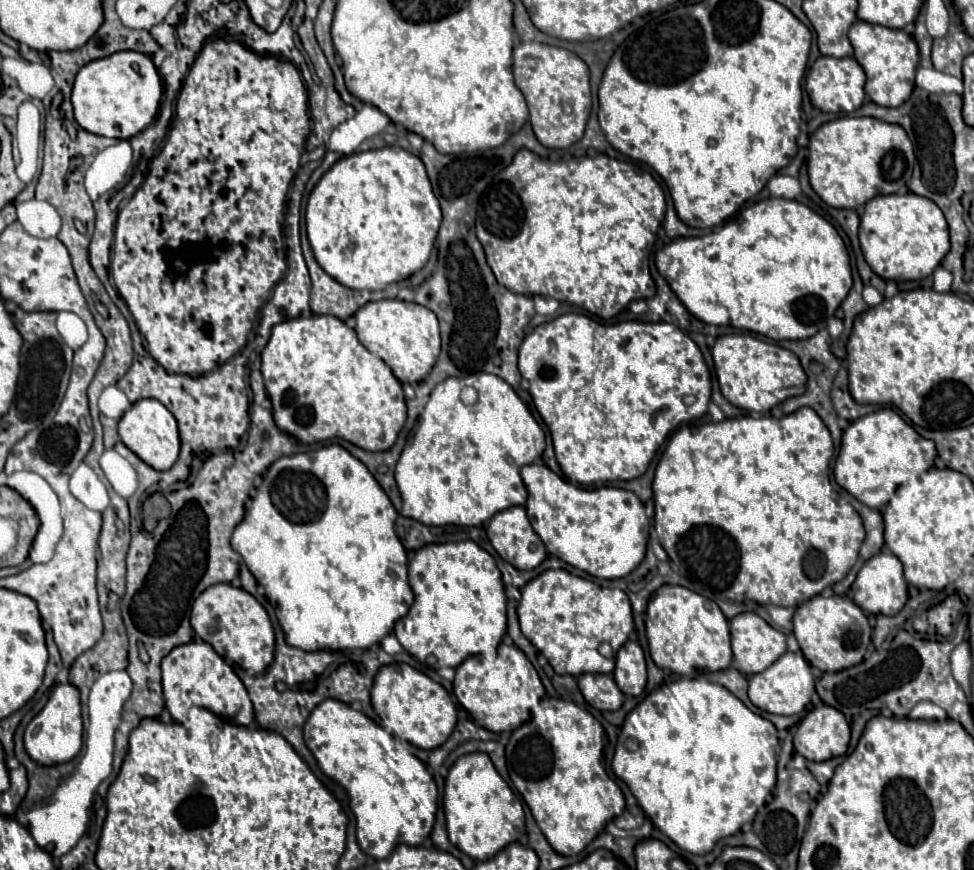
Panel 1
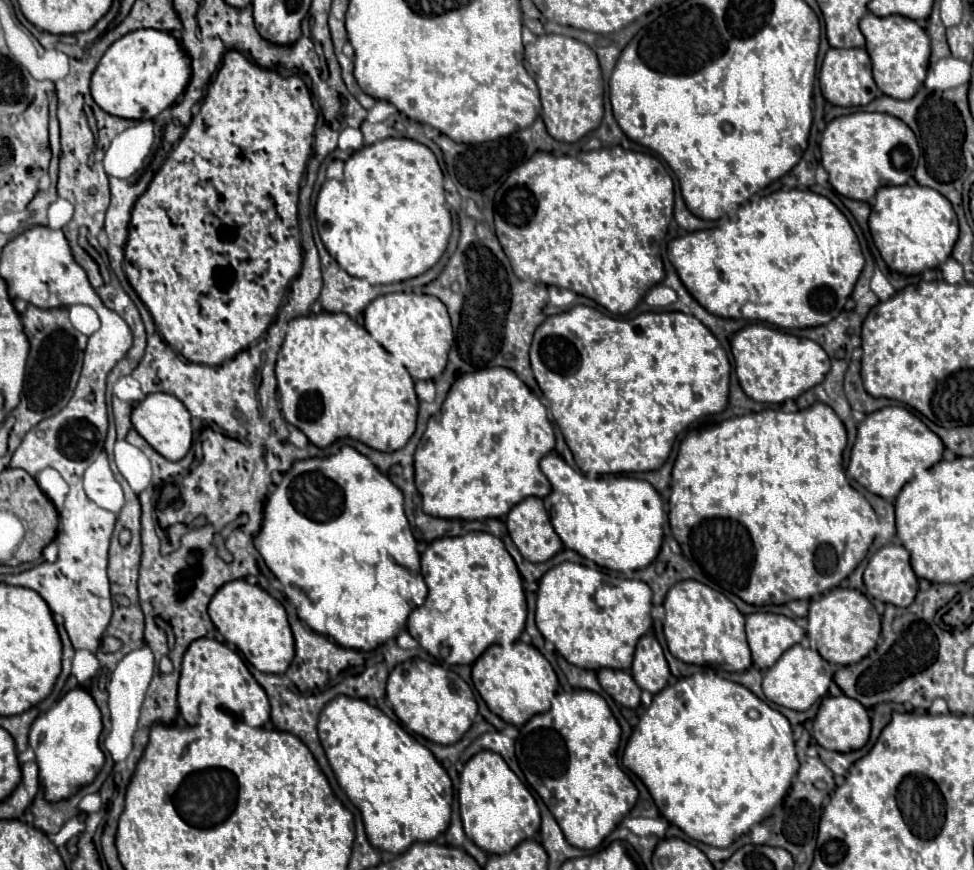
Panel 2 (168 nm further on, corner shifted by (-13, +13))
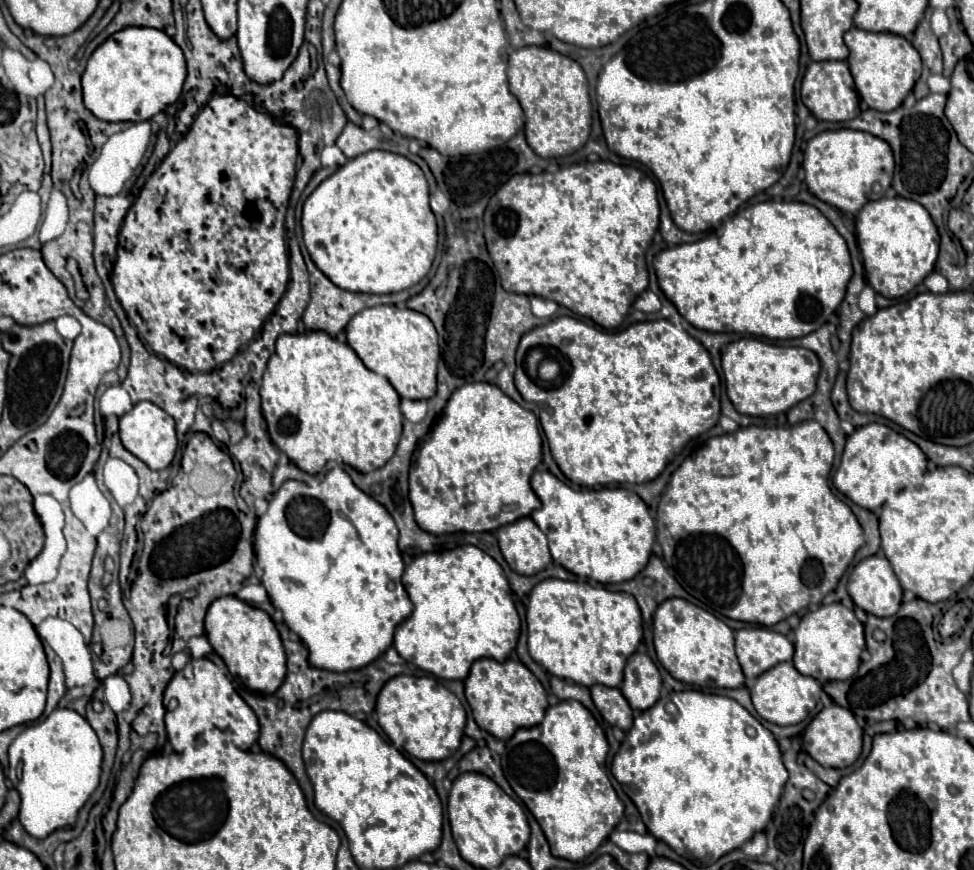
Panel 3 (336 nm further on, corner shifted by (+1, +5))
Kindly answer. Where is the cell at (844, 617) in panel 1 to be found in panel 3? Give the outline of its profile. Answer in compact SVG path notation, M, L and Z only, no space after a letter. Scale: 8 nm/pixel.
M842 603L822 605L816 611L808 611L794 629L794 667L818 683L842 681L856 673L864 647L864 625L856 619L852 609Z

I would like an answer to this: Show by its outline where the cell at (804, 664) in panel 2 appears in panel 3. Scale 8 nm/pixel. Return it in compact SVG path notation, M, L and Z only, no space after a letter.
M790 661L778 663L772 669L764 671L756 679L756 685L750 689L752 703L758 715L776 725L796 725L802 719L806 719L808 713L816 707L820 693L822 693L822 687L818 685L818 681L814 677L802 675Z

